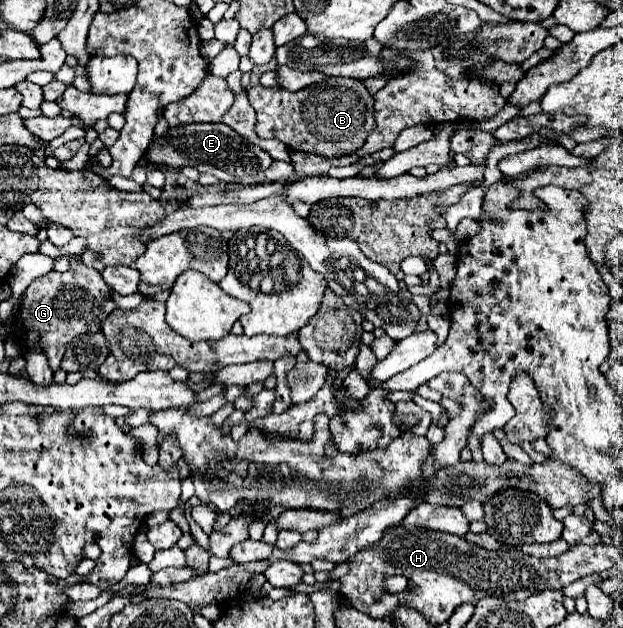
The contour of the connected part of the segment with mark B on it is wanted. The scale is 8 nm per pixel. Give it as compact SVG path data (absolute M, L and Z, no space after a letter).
M330 77L318 85L290 93L286 89L268 89L254 85L248 89L248 101L256 111L256 135L280 139L290 149L316 153L328 159L356 153L366 135L374 129L374 99L364 83L348 77Z

